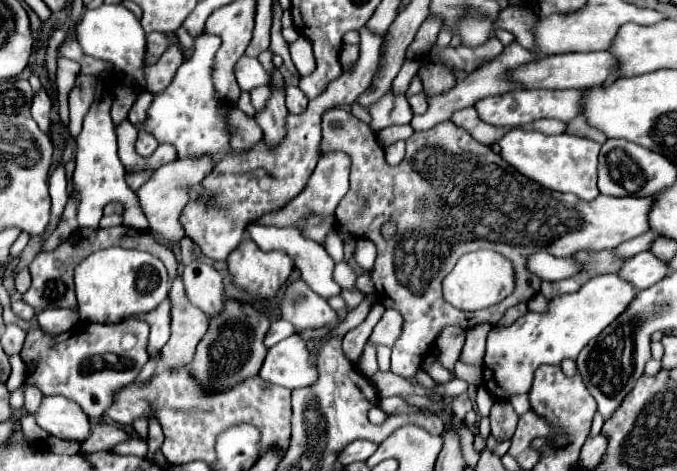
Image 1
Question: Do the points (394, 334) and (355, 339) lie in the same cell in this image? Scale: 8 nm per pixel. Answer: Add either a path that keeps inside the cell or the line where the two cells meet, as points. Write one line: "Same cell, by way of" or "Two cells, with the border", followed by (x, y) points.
Two cells, with the border (369, 341), (374, 326), (378, 324), (380, 318), (382, 318), (384, 312), (387, 309)

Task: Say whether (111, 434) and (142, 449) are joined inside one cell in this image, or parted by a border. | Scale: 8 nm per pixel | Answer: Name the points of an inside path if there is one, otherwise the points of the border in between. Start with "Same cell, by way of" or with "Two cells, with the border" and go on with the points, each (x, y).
Two cells, with the border (112, 451), (112, 448), (114, 448), (116, 444), (121, 444), (126, 440), (131, 440), (134, 438), (139, 439)

